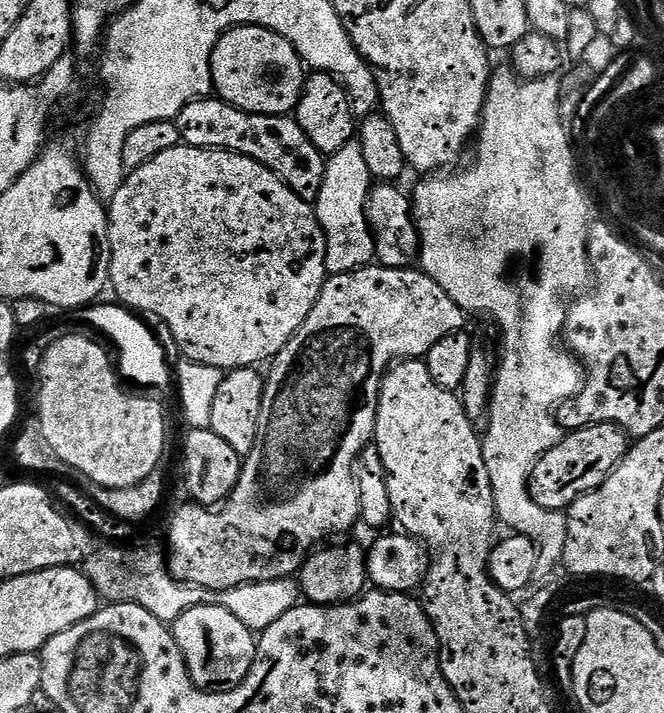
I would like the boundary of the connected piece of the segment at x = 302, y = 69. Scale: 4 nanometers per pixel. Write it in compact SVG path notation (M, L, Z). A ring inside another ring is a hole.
M242 24L225 32L214 46L212 87L215 95L243 112L287 116L295 113L306 79L306 65L295 46L262 24Z

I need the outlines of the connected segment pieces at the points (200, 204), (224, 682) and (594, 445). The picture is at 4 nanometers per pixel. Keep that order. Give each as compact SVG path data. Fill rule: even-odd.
M181 146L174 150L165 150L164 153L158 154L158 158L150 158L150 162L146 162L146 166L141 168L133 168L125 175L122 186L118 190L118 194L114 194L114 198L107 205L108 210L108 241L110 242L110 254L112 261L108 267L108 275L110 277L111 291L116 291L115 298L121 305L127 306L129 309L135 310L137 313L145 314L149 312L152 316L157 316L162 323L168 327L168 332L172 335L174 343L180 347L180 356L185 360L191 360L193 364L201 364L202 366L214 366L221 370L231 370L234 368L256 368L260 363L271 361L286 346L286 342L290 342L290 338L302 326L302 322L306 322L306 318L310 314L310 310L314 306L314 302L318 302L318 294L324 289L324 282L328 279L330 273L326 266L326 238L324 232L320 228L320 223L316 217L316 210L313 205L307 204L302 198L298 198L298 194L294 194L294 190L290 190L290 186L282 183L274 173L266 166L262 166L258 162L254 162L245 156L239 156L236 152L221 152L219 148L189 148Z
M194 606L172 621L170 627L184 655L190 678L202 691L229 692L250 674L250 666L256 661L258 640L252 629L242 626L230 610L222 610L222 606Z
M590 424L586 428L577 428L561 435L560 441L549 452L542 454L540 461L532 467L532 473L528 479L530 498L546 510L558 512L571 508L579 496L585 496L590 490L602 486L606 482L606 478L610 478L610 474L624 460L629 447L628 433L617 424Z

